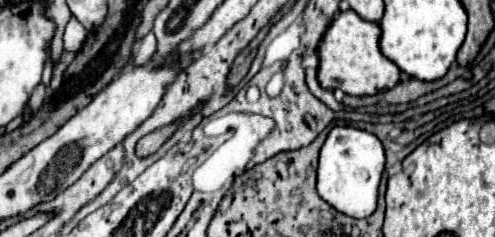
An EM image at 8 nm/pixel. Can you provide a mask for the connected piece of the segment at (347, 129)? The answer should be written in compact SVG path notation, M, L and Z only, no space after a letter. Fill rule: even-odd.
M334 126L320 150L318 194L338 212L352 218L366 218L376 210L378 184L384 172L384 146L366 132L352 126Z

